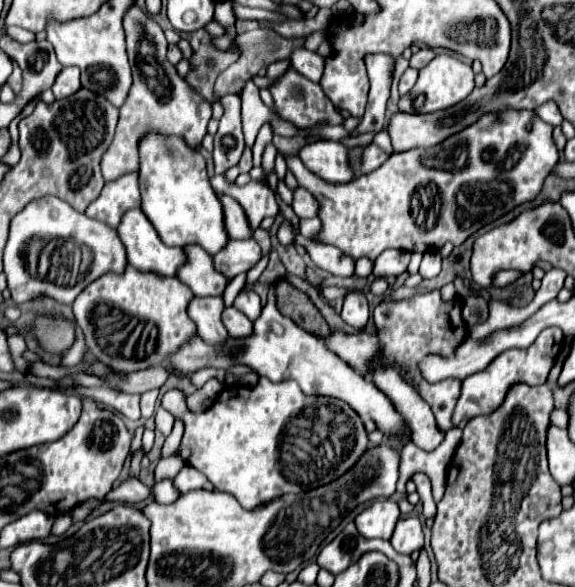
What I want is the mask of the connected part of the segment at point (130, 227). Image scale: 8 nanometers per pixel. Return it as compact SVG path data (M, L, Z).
M139 208L127 210L115 230L125 244L127 262L137 270L175 276L177 268L185 262L185 252L165 246Z

